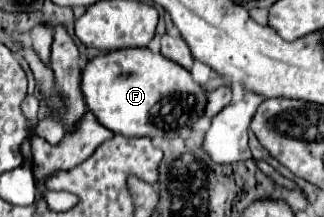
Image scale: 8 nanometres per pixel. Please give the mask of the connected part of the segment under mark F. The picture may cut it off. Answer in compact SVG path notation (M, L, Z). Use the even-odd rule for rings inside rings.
M118 49L94 57L82 71L82 91L96 119L126 137L174 137L204 117L204 109L192 105L192 99L206 95L206 89L194 83L188 69L150 49Z

